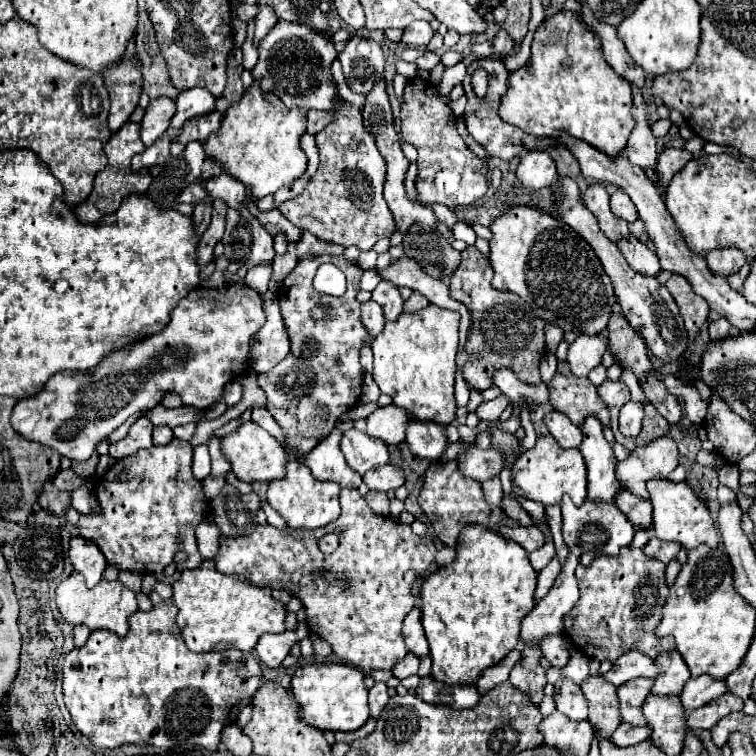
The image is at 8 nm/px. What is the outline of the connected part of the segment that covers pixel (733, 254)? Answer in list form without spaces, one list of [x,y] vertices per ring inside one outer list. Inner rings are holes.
[[[719,248],[717,252],[711,252],[709,256],[705,256],[705,260],[707,260],[711,274],[721,276],[721,278],[737,274],[745,262],[745,260],[741,260],[741,252],[737,252],[733,248]]]

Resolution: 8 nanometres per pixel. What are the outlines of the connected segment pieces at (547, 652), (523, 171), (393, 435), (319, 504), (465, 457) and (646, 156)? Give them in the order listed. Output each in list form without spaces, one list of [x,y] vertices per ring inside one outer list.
[[[555,636],[553,640],[545,640],[545,646],[541,646],[541,650],[543,650],[543,656],[547,658],[549,664],[555,667],[564,667],[570,658],[569,650],[559,636]]]
[[[529,152],[521,158],[517,170],[517,180],[521,186],[529,186],[531,190],[539,190],[545,186],[551,186],[557,178],[557,168],[553,164],[553,160],[549,160],[549,156],[545,156],[545,152]]]
[[[389,404],[385,408],[377,408],[367,416],[365,432],[367,436],[383,440],[387,446],[401,444],[405,438],[405,420],[409,420],[409,414],[403,408]]]
[[[295,460],[287,462],[285,470],[287,470],[285,478],[269,482],[267,504],[285,518],[287,526],[315,530],[315,528],[323,528],[323,526],[335,522],[337,516],[341,514],[341,506],[339,506],[341,488],[339,488],[339,484],[313,480],[309,468],[305,464],[297,464]]]
[[[471,446],[471,448],[459,452],[457,464],[465,476],[483,482],[489,476],[495,476],[503,470],[503,454],[493,448],[481,450],[477,446]]]
[[[631,84],[633,90],[633,120],[637,122],[631,136],[629,136],[629,144],[623,150],[623,156],[631,162],[631,164],[639,164],[639,166],[649,166],[653,168],[653,164],[657,164],[657,150],[655,150],[655,136],[651,132],[651,124],[649,124],[649,112],[647,112],[647,102],[641,94],[639,88],[635,88]]]

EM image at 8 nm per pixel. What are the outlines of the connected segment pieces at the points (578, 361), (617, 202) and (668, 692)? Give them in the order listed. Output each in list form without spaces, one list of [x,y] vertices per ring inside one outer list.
[[[579,334],[567,352],[567,362],[571,372],[575,376],[587,376],[589,370],[599,366],[605,350],[607,350],[607,344],[603,338]]]
[[[617,190],[613,196],[611,196],[611,210],[617,218],[623,218],[627,222],[635,222],[639,216],[637,216],[637,208],[633,204],[633,200],[629,198],[629,194]]]
[[[667,652],[655,658],[655,664],[659,668],[659,676],[653,682],[651,692],[657,696],[677,696],[681,694],[681,688],[691,678],[691,672],[681,658],[679,652]]]

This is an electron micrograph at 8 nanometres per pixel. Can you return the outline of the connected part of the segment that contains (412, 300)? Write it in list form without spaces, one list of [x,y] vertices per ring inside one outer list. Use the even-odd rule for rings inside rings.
[[[413,292],[413,294],[405,300],[403,312],[417,312],[417,310],[421,310],[421,308],[425,308],[425,306],[429,306],[429,300],[425,300],[425,296],[421,296],[419,292]]]

